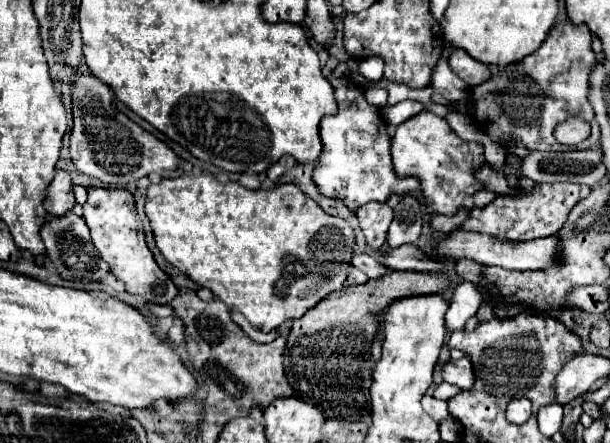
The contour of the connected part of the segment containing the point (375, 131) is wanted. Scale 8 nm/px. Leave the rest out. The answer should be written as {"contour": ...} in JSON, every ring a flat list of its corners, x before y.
{"contour":[[331,77,329,81,335,89,339,113,323,117,321,121,323,153,319,155,313,171,319,191,327,197,343,201,351,211,369,201,387,201,391,193,403,195,409,191,419,191,421,185,417,179,401,179,393,173,389,125,381,117,379,109,365,101,365,89,349,77]]}

